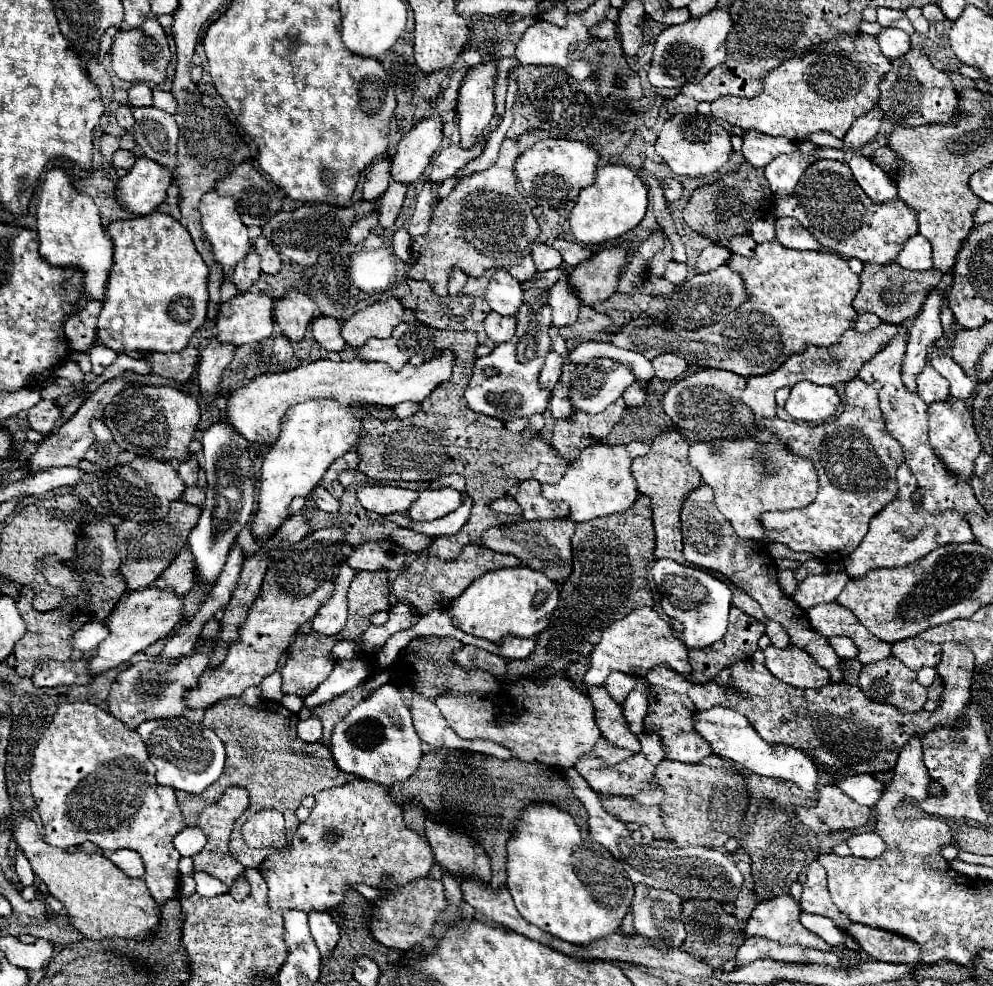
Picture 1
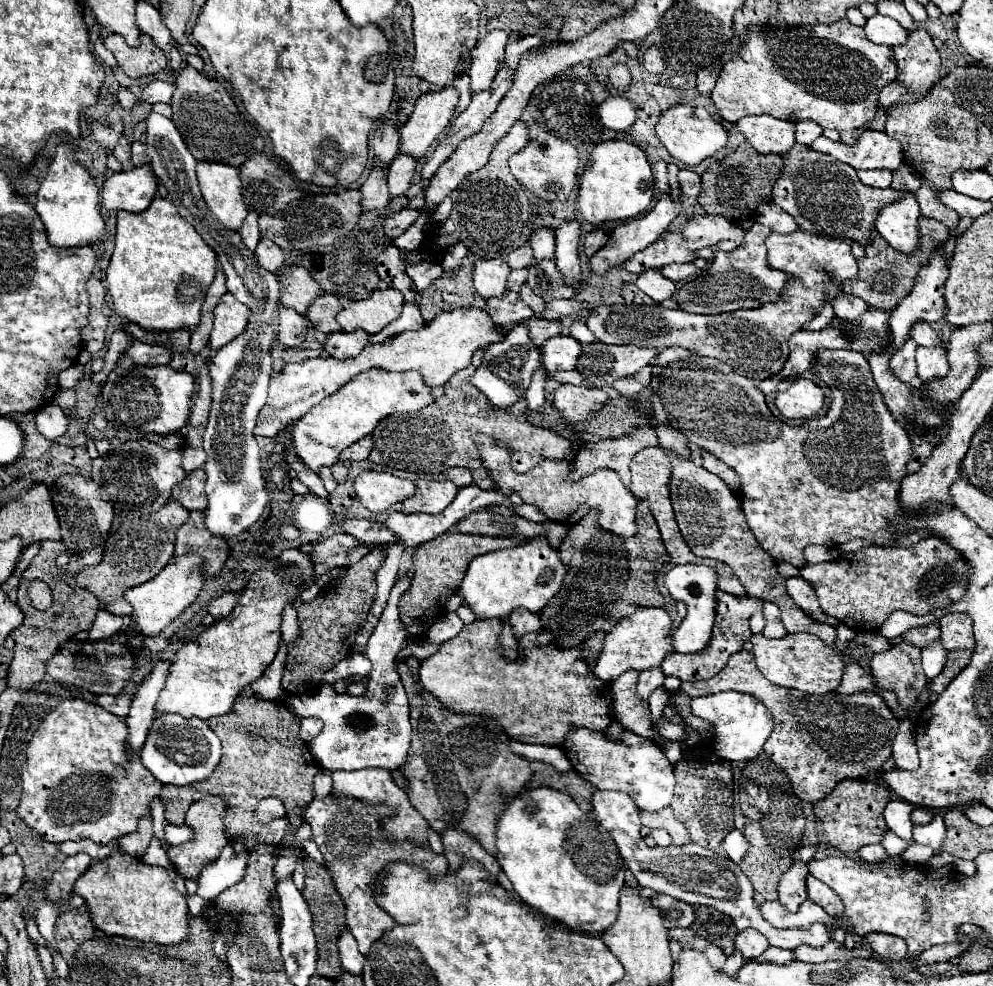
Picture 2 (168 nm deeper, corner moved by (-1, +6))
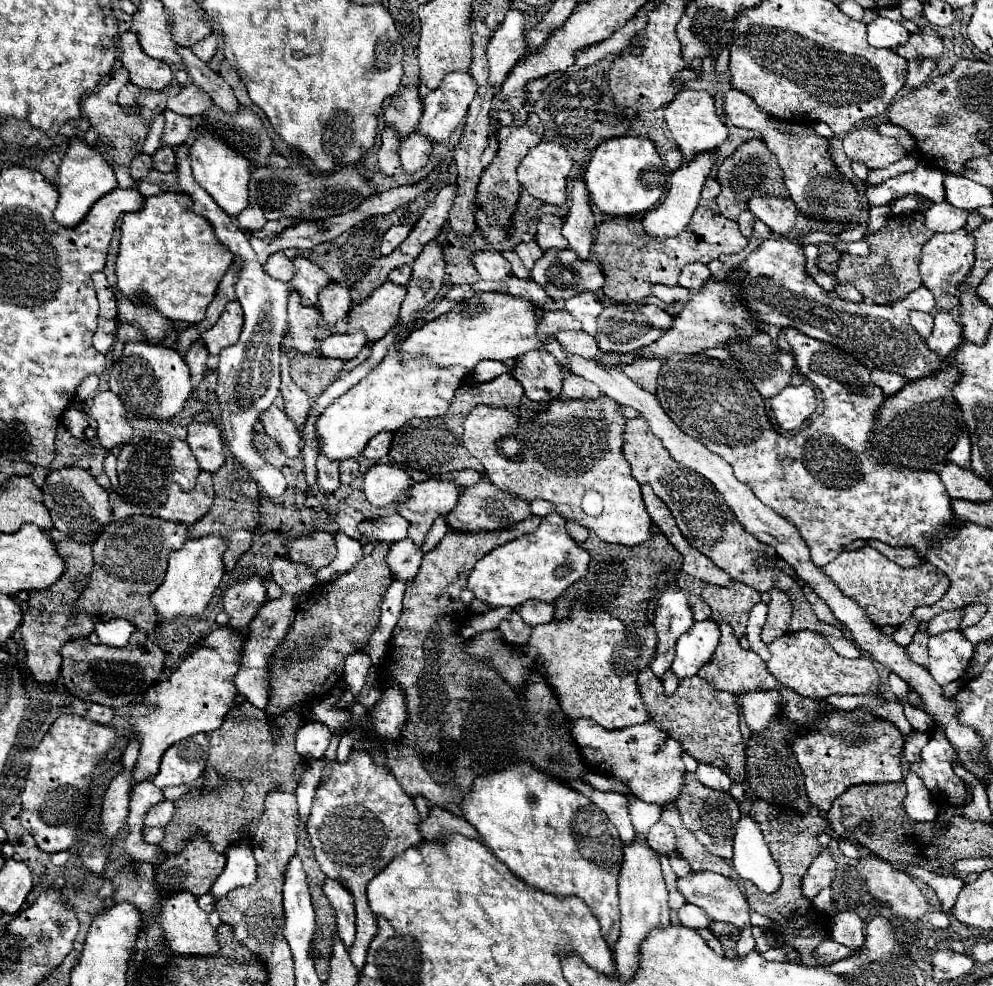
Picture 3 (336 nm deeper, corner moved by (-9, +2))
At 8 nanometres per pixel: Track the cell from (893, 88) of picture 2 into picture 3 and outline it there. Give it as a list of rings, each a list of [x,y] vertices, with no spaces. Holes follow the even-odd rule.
[[[911,61],[905,85],[909,89],[917,89],[933,75],[933,71],[935,71],[935,61]]]

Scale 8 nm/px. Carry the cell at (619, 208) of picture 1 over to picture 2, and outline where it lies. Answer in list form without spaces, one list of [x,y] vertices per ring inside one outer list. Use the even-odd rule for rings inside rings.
[[[629,141],[599,143],[585,165],[579,183],[579,207],[587,223],[599,225],[603,221],[625,221],[641,215],[653,197],[653,177],[645,153]]]

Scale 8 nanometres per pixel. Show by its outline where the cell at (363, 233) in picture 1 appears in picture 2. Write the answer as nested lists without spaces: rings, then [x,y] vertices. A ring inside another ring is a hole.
[[[375,163],[371,169],[367,181],[361,185],[361,205],[363,211],[375,211],[375,209],[385,209],[389,203],[389,187],[387,187],[387,171],[381,163]]]

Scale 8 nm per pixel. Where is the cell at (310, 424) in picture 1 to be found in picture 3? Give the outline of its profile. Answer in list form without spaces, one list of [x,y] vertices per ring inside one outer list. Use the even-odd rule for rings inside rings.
[[[391,349],[385,359],[355,387],[333,401],[317,419],[319,451],[329,461],[345,461],[361,455],[369,439],[381,431],[395,431],[413,417],[437,417],[445,415],[457,387],[465,381],[467,371],[463,367],[435,367],[425,361],[405,359]]]

